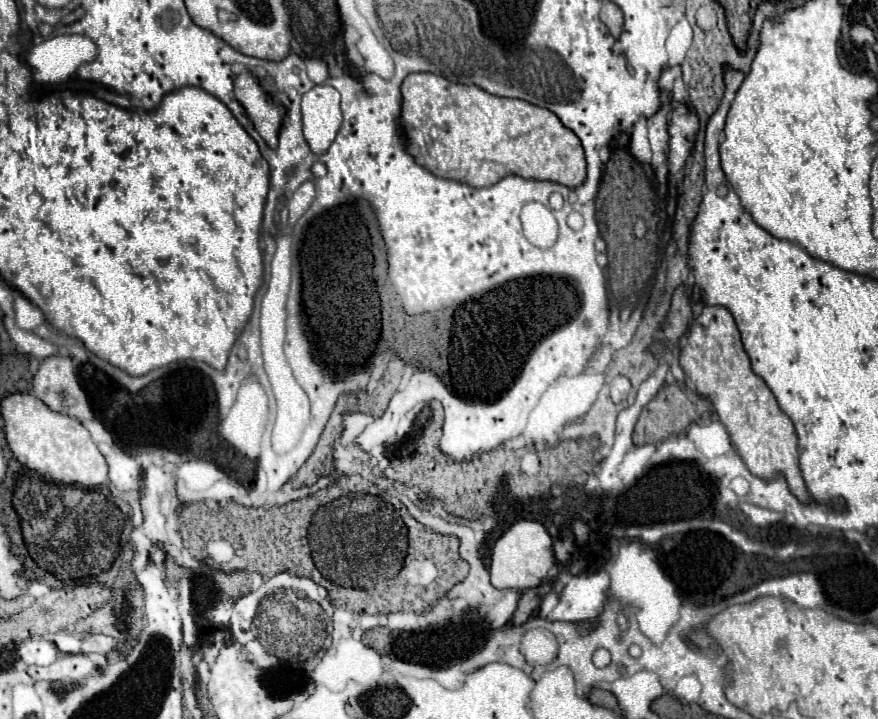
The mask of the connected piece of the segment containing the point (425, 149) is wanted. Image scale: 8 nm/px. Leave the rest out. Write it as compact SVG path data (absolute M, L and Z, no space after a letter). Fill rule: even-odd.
M414 72L404 78L402 110L398 128L408 140L412 158L432 174L448 180L460 180L474 188L498 184L504 176L520 176L524 180L552 180L566 188L578 188L586 180L586 156L580 138L566 128L548 108L528 104L518 98L500 98L476 88L474 84L456 84L432 72Z

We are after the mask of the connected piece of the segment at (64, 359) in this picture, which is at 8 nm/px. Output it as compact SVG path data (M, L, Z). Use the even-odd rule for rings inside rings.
M48 356L34 374L34 396L56 412L78 420L96 420L96 412L88 404L88 396L78 384L74 362L68 356Z

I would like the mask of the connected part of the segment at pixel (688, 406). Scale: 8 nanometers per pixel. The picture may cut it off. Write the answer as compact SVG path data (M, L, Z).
M672 384L664 388L664 394L668 396L668 400L660 400L660 394L644 406L638 422L636 422L636 430L634 430L634 442L636 444L648 444L648 442L662 442L672 434L682 432L690 422L700 420L702 414L712 410L712 404L708 398L702 398L696 390L686 388L684 384Z

